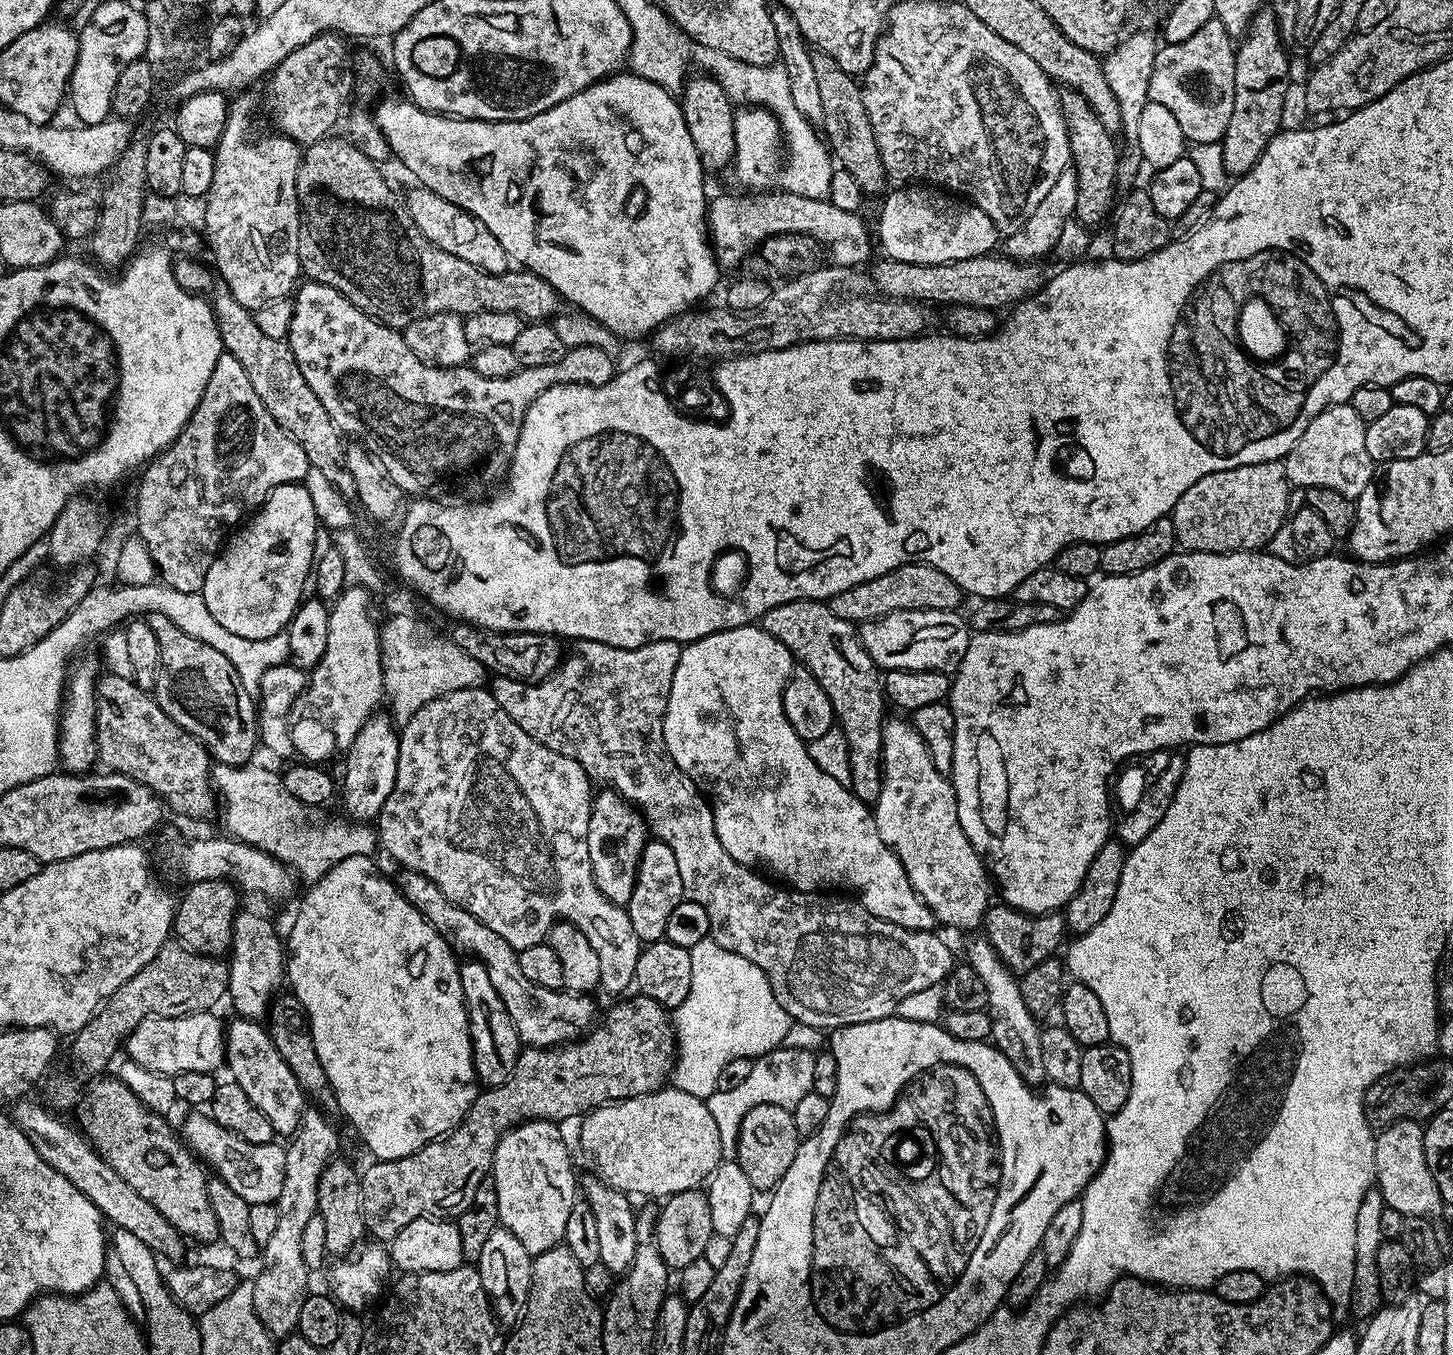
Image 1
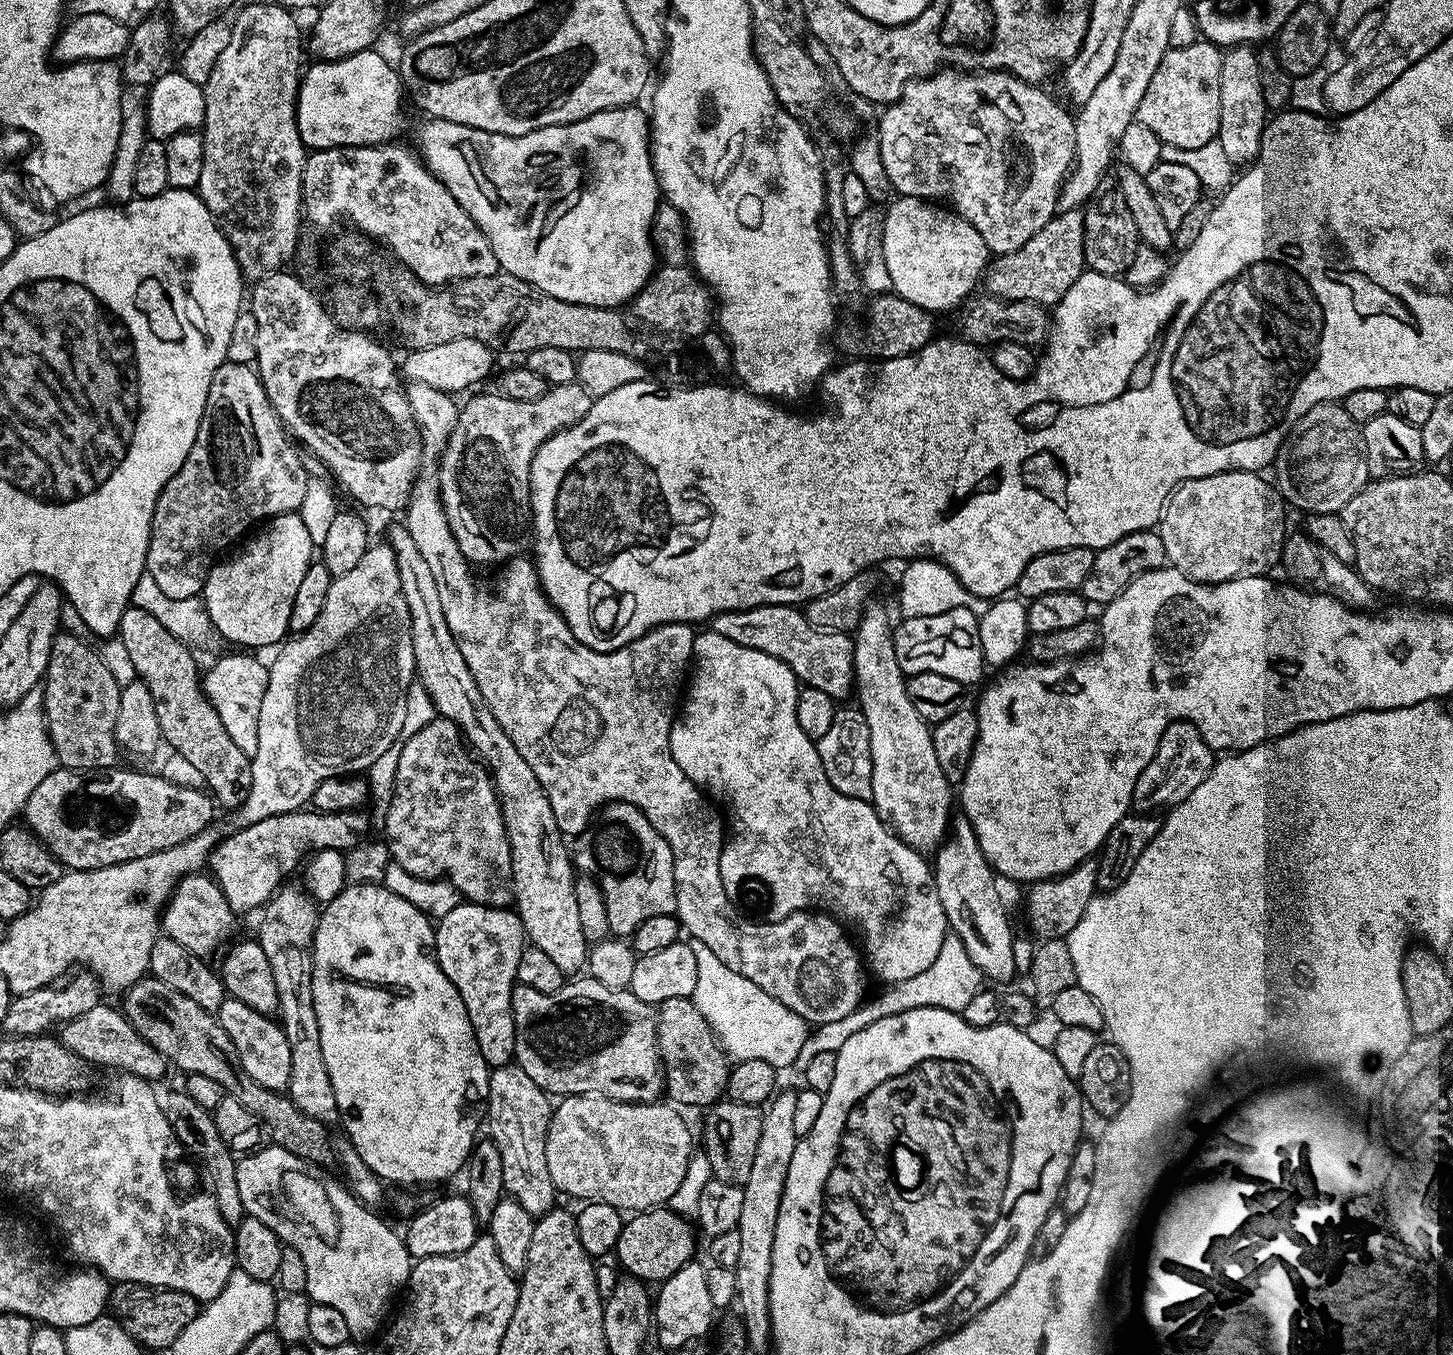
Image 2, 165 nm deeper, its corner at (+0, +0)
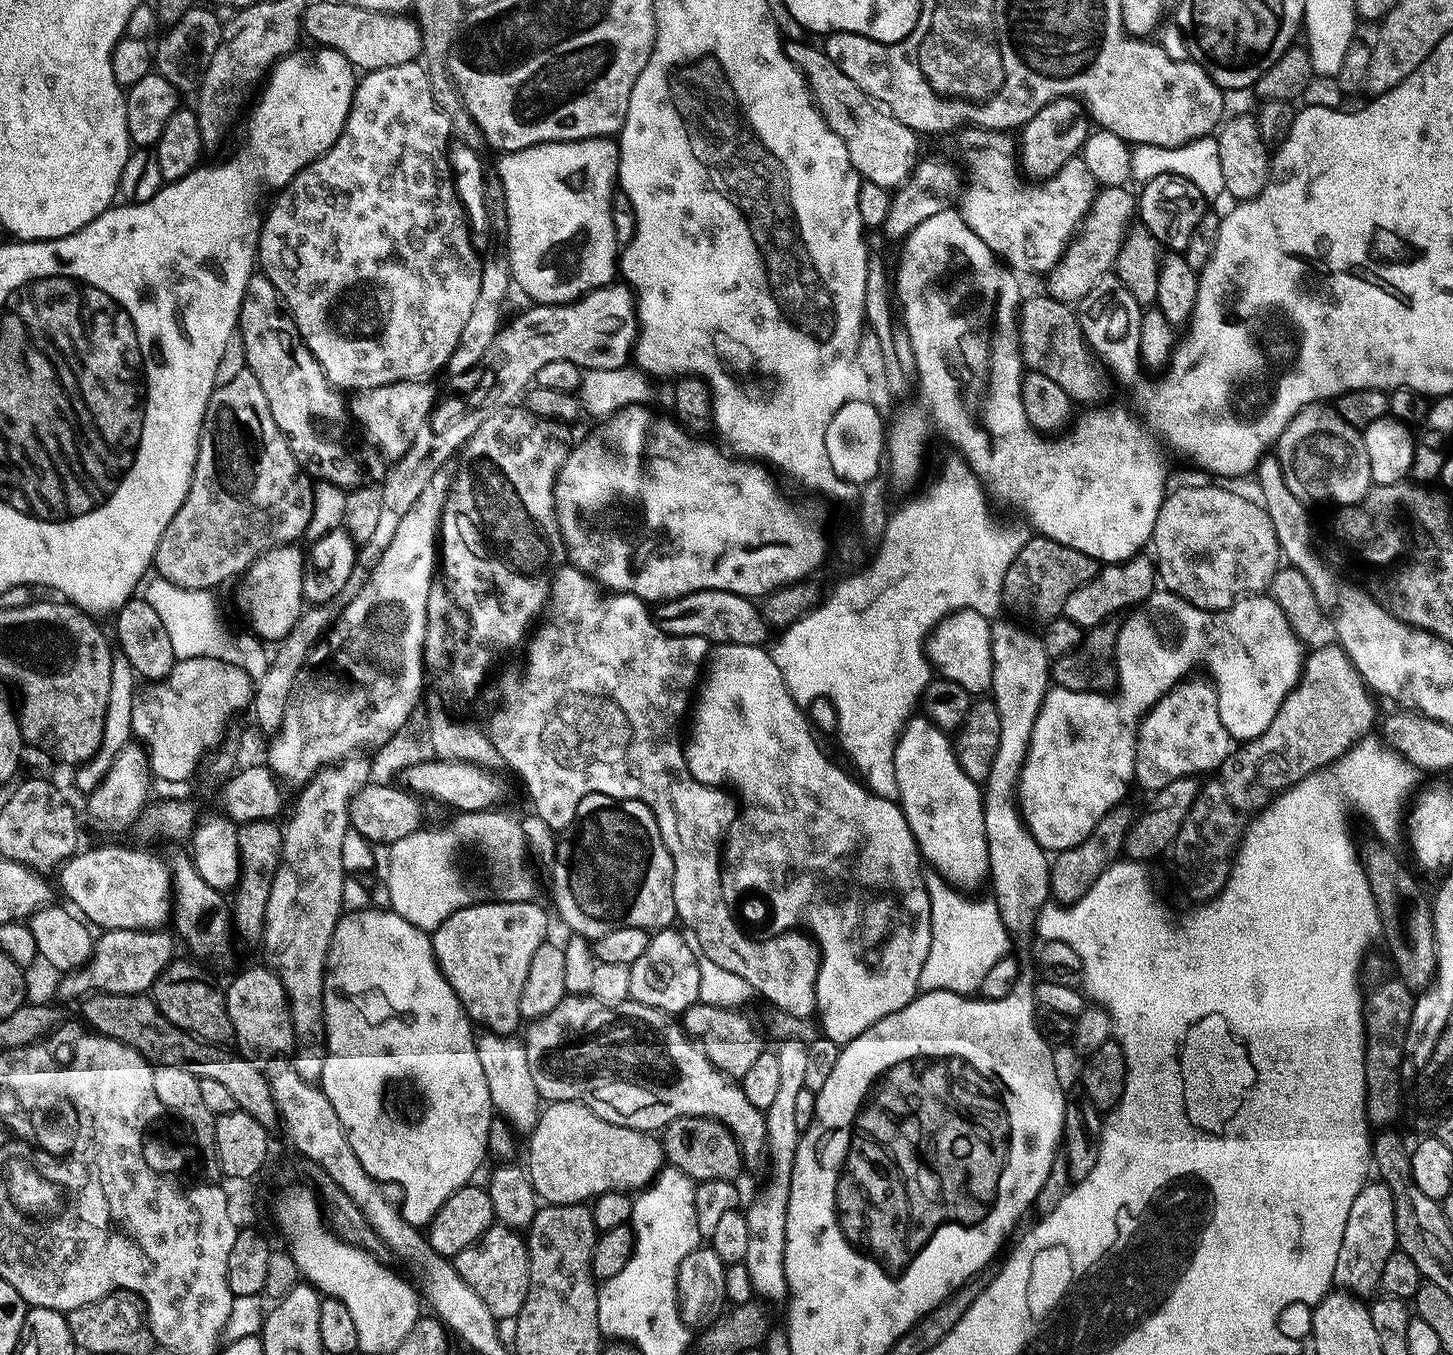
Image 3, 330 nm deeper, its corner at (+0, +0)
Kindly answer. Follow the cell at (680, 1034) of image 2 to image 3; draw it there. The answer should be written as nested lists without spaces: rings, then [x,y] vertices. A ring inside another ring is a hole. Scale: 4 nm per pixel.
[[[699,1002],[691,1004],[682,1013],[682,1027],[704,1051],[708,1064],[717,1072],[723,1072],[732,1078],[744,1076],[746,1070],[760,1057],[762,1045],[756,1028],[744,1010],[710,1006]]]

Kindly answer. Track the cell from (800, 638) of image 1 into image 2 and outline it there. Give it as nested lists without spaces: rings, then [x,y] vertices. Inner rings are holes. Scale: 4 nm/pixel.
[[[763,604],[741,612],[717,612],[710,621],[711,631],[738,642],[738,646],[750,646],[750,650],[762,650],[770,658],[778,658],[795,674],[801,685],[822,690],[822,694],[837,702],[844,702],[854,692],[854,640],[846,632],[823,632],[810,626],[799,607],[791,604]]]

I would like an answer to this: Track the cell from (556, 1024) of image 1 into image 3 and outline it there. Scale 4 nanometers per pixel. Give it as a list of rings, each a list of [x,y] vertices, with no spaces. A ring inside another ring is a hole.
[[[565,995],[554,1010],[542,1018],[531,1021],[523,1029],[522,1039],[526,1050],[526,1062],[530,1066],[530,1078],[538,1090],[541,1101],[555,1102],[569,1100],[575,1104],[585,1104],[598,1118],[611,1124],[633,1128],[639,1132],[655,1133],[680,1116],[704,1116],[724,1124],[741,1145],[745,1153],[756,1156],[762,1148],[764,1118],[761,1109],[746,1102],[744,1092],[739,1086],[732,1088],[729,1077],[723,1072],[707,1070],[691,1076],[683,1072],[692,1063],[708,1064],[700,1045],[684,1031],[669,1013],[659,1012],[656,1008],[642,1006],[631,998],[615,1006],[598,1002],[591,996]]]

